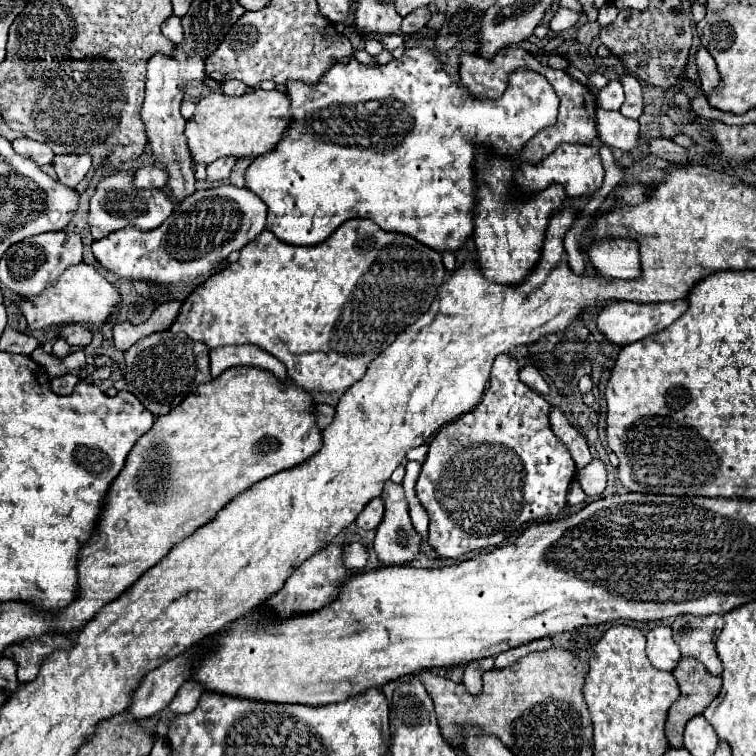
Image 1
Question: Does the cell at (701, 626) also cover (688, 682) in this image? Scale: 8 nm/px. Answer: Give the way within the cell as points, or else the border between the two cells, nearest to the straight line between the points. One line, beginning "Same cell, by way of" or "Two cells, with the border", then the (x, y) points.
Two cells, with the border (682, 656), (694, 657), (705, 666), (705, 669), (711, 675), (721, 676)

